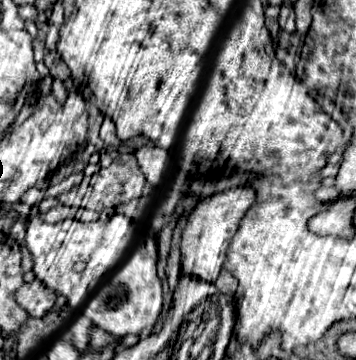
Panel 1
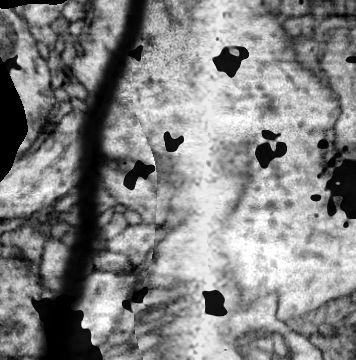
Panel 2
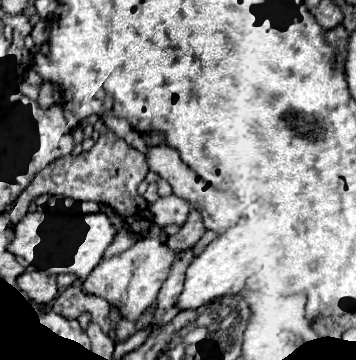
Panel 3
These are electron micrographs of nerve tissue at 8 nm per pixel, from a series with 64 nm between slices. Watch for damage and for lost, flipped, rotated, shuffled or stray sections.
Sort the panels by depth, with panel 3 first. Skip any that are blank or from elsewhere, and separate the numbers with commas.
3, 2, 1

